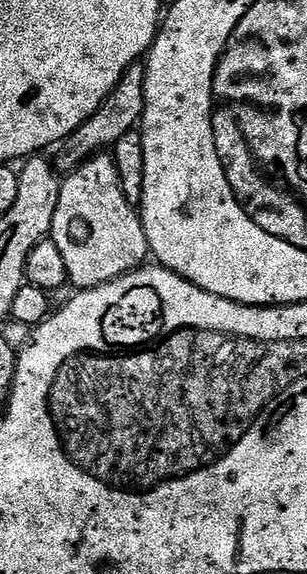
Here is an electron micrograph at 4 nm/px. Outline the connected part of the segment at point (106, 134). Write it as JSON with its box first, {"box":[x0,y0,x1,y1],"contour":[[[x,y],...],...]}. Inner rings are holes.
{"box":[55,64,145,171],"contour":[[[134,64],[121,77],[109,99],[72,136],[65,139],[63,145],[56,151],[58,154],[57,158],[55,157],[55,165],[58,171],[74,171],[86,158],[91,158],[94,154],[113,147],[120,138],[134,133],[138,129],[144,111],[145,67],[141,64]]]}

